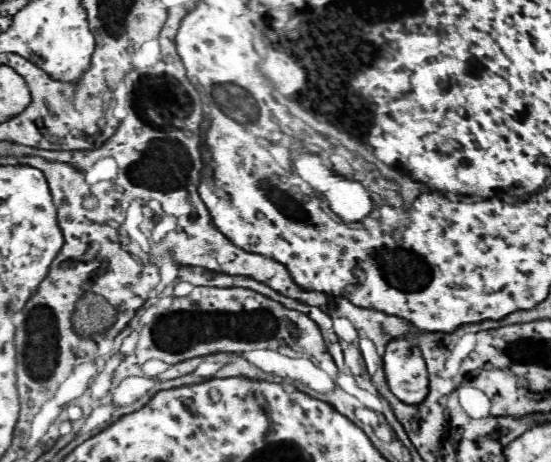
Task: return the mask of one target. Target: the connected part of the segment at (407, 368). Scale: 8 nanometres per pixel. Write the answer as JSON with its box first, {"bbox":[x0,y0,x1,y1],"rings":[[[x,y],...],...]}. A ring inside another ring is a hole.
{"bbox":[383,334,427,405],"rings":[[[416,334],[391,340],[383,355],[383,367],[391,393],[409,405],[427,397],[427,369],[417,346]]]}

